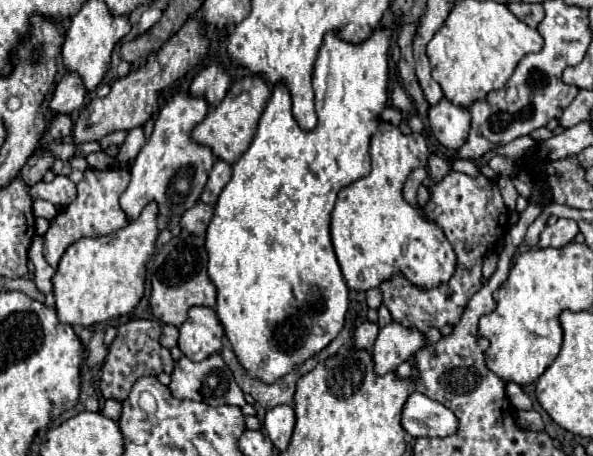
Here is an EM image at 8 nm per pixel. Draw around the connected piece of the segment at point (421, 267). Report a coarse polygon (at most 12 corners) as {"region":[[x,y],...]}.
{"region":[[380,121],[372,171],[338,193],[332,245],[352,291],[448,283],[444,231],[402,197],[420,133]]}

